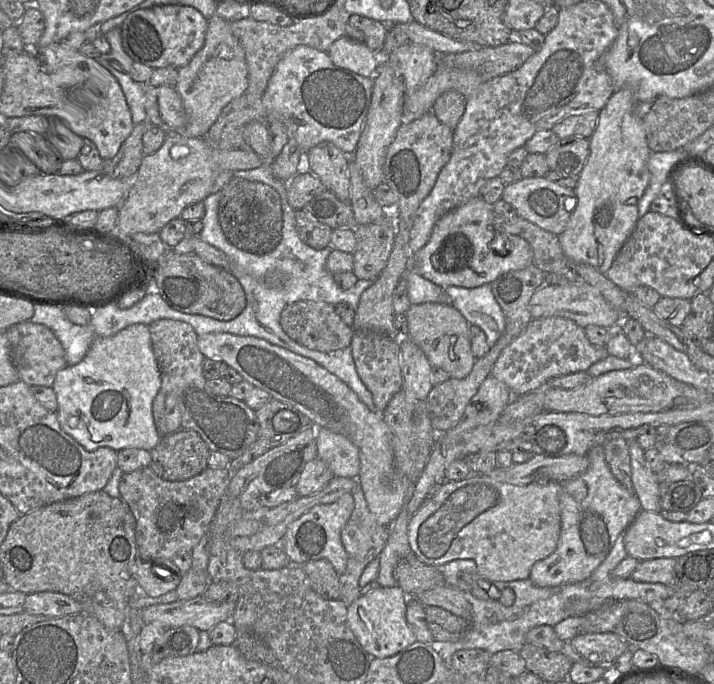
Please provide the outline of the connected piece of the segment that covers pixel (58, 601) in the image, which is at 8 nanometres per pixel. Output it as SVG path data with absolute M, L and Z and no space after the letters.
M49 591L27 594L24 611L50 617L83 613L82 605L73 597Z

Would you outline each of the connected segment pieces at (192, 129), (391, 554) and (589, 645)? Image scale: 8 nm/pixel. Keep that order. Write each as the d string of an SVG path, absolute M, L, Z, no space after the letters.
M217 13L208 14L205 42L185 66L178 69L175 89L187 115L187 122L176 133L185 137L204 137L221 110L248 87L245 53L230 28L230 21Z
M404 508L398 517L388 525L389 536L384 549L379 554L379 571L376 581L381 587L395 587L397 581L394 569L398 561L409 554L408 525L411 515Z
M611 632L578 634L570 640L570 644L591 663L607 668L630 649L623 638Z

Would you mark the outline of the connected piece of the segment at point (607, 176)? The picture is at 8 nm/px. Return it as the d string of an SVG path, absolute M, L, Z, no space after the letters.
M623 87L615 91L599 111L596 129L589 138L590 154L574 188L576 204L574 200L570 202L574 209L566 229L558 235L567 257L587 263L602 274L606 274L619 250L633 232L639 219L638 204L650 181L648 159L651 150L647 143L643 118L634 113L637 103L634 91L629 87Z

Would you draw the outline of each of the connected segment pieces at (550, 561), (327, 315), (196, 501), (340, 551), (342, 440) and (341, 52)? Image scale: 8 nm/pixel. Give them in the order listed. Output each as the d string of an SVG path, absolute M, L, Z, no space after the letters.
M594 446L586 455L589 459L588 469L561 483L560 537L556 550L531 568L528 578L537 586L555 587L587 579L609 554L619 534L642 511L636 493L627 490L612 474L604 446Z
M298 301L284 308L280 324L285 333L297 343L320 352L331 352L351 345L354 329L341 319L336 306L326 302Z
M148 467L124 473L120 480L120 498L124 500L136 521L136 545L138 557L143 560L172 559L175 555L191 552L209 530L219 503L231 481L230 468L206 468L200 474L184 481L168 481L160 478Z
M352 493L342 495L330 504L316 505L308 512L293 521L282 539L282 549L289 557L291 564L303 565L311 560L327 559L339 575L347 567L347 552L341 540L341 532L354 510Z
M317 429L317 457L324 461L334 476L357 479L360 473L358 448L346 437L328 429Z
M343 36L332 43L327 54L332 62L365 77L372 77L381 64L380 55L364 42Z

